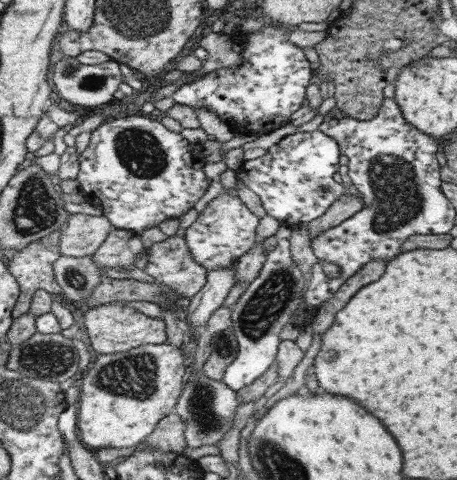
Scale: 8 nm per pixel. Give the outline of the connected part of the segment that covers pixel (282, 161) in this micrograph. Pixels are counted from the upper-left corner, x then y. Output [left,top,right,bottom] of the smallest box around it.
[235,129,345,229]

